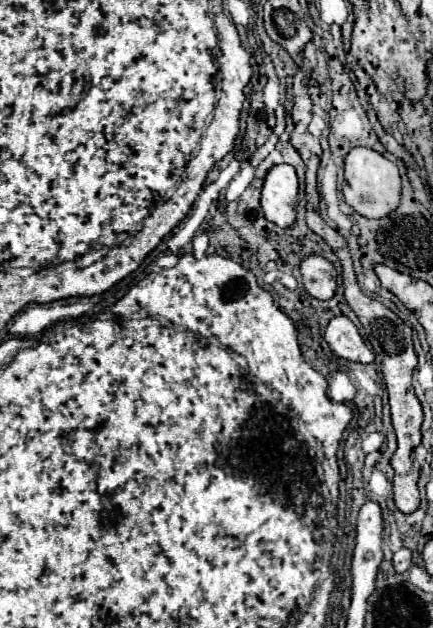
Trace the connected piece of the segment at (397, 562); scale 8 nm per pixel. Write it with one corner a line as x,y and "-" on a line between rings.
399,548
393,554
393,566
397,572
407,572
407,568
411,566
411,550
407,548

